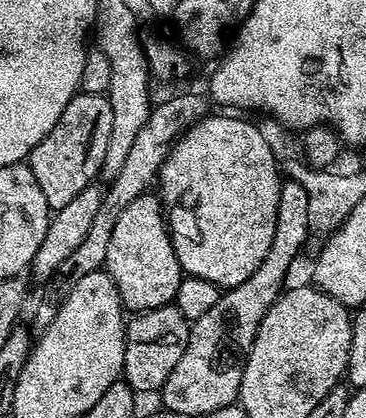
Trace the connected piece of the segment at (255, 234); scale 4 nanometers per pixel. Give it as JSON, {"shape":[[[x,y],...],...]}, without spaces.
{"shape":[[[208,114],[189,126],[172,145],[158,177],[158,195],[170,221],[172,245],[181,273],[206,278],[206,282],[214,282],[221,290],[246,282],[262,266],[262,258],[266,258],[266,250],[274,242],[274,218],[282,183],[278,157],[272,153],[267,138],[250,121],[239,120],[239,115],[224,115],[228,116]]]}

